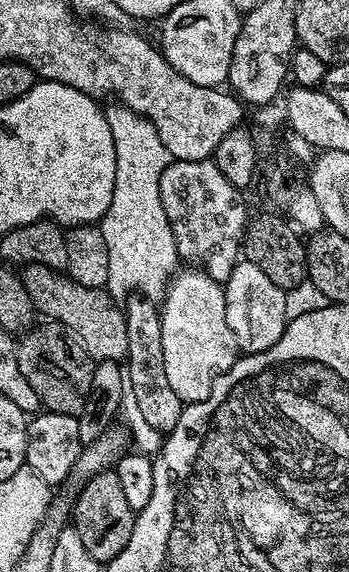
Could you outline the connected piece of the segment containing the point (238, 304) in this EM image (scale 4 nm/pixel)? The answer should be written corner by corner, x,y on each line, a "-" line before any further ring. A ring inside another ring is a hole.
239,261
232,269
232,277
224,284
226,289
226,320
232,337
236,337
239,352
251,355
272,349
284,333
288,322
285,315
285,295
257,265

